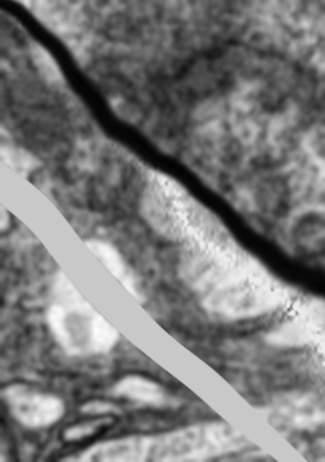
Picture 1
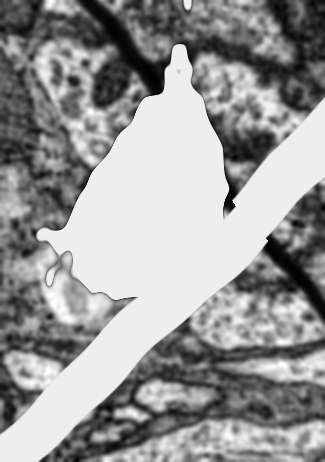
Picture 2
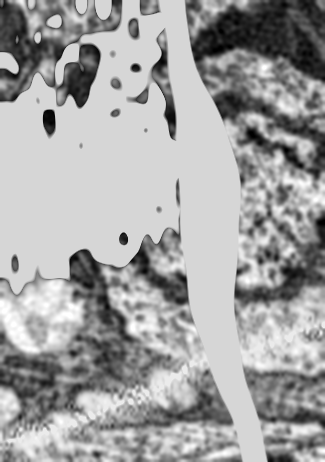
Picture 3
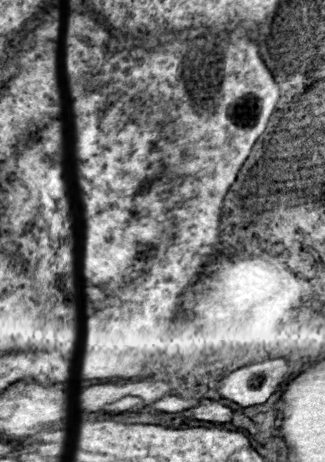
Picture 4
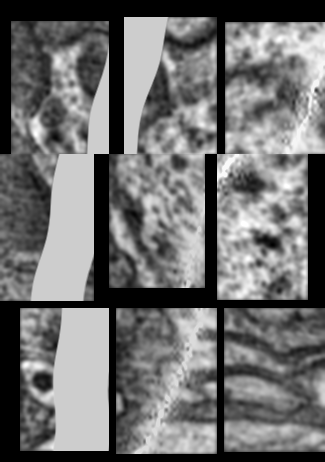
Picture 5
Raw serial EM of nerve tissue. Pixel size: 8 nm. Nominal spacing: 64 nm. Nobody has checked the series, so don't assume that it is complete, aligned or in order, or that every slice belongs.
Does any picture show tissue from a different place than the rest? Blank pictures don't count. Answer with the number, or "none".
none

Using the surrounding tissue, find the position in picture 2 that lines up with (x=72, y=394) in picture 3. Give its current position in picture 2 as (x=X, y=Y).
(x=140, y=393)

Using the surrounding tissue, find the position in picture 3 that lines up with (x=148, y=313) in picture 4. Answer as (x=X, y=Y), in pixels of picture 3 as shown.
(x=134, y=315)

